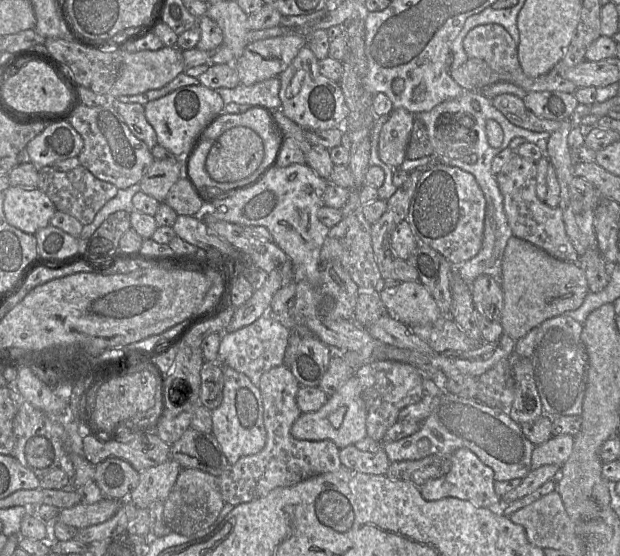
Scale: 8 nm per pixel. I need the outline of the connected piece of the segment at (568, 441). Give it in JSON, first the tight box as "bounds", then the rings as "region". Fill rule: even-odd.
{"bounds":[531,435,574,468],"region":[[[557,435],[534,447],[531,457],[531,468],[544,465],[562,466],[572,454],[574,436]]]}

